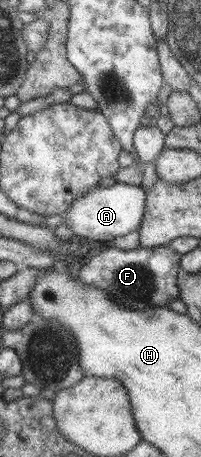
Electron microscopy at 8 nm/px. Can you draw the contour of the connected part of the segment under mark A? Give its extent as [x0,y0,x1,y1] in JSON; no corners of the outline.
[63,183,146,242]

